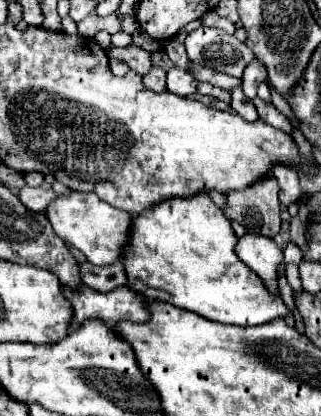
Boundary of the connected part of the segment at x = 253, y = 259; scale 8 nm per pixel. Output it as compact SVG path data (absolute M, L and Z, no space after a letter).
M246 234L238 240L236 254L248 268L252 268L262 278L264 286L272 294L280 296L278 268L280 268L284 256L272 238L266 238L260 234Z

